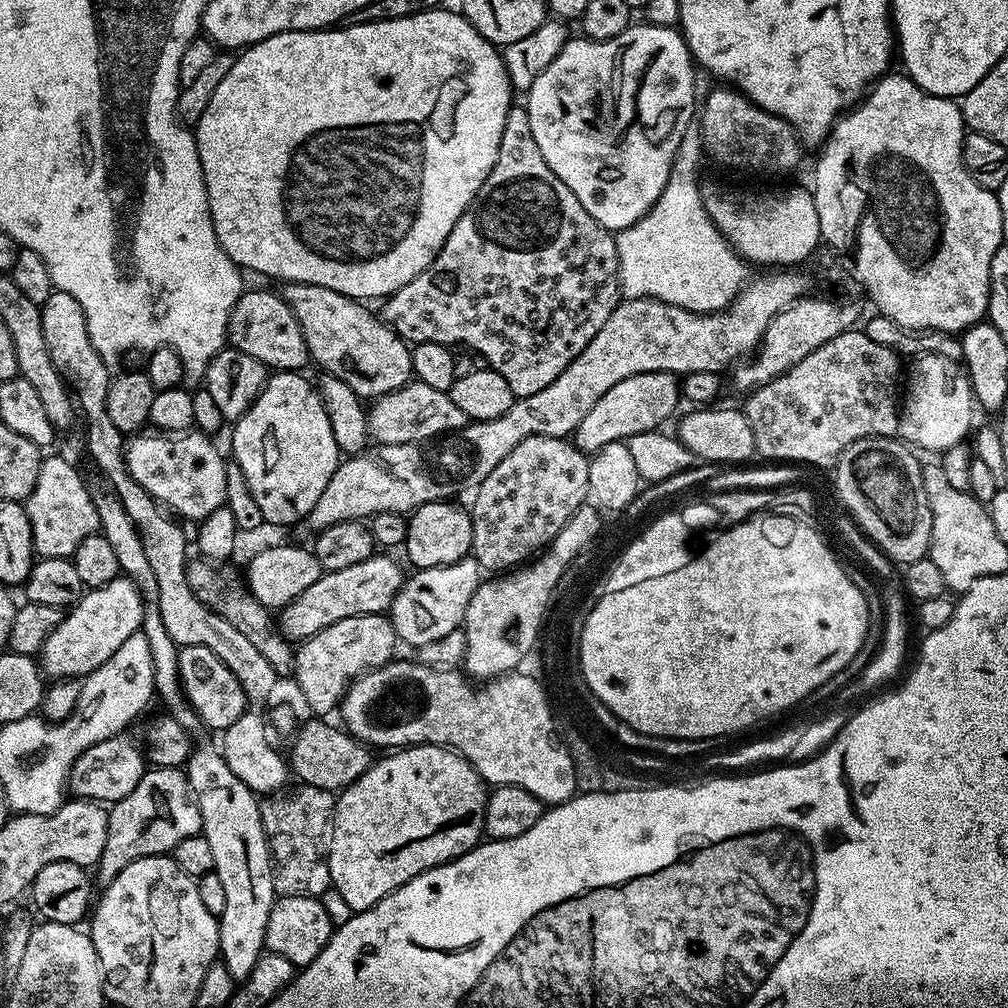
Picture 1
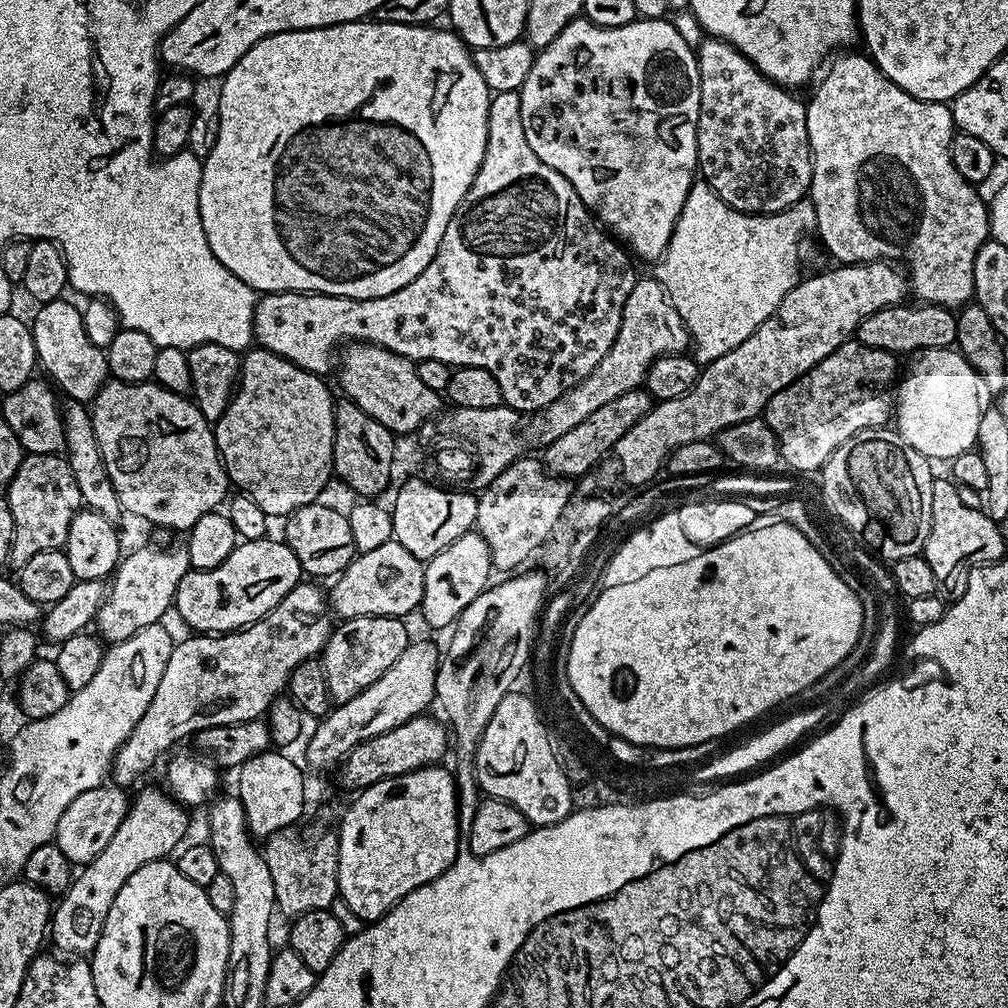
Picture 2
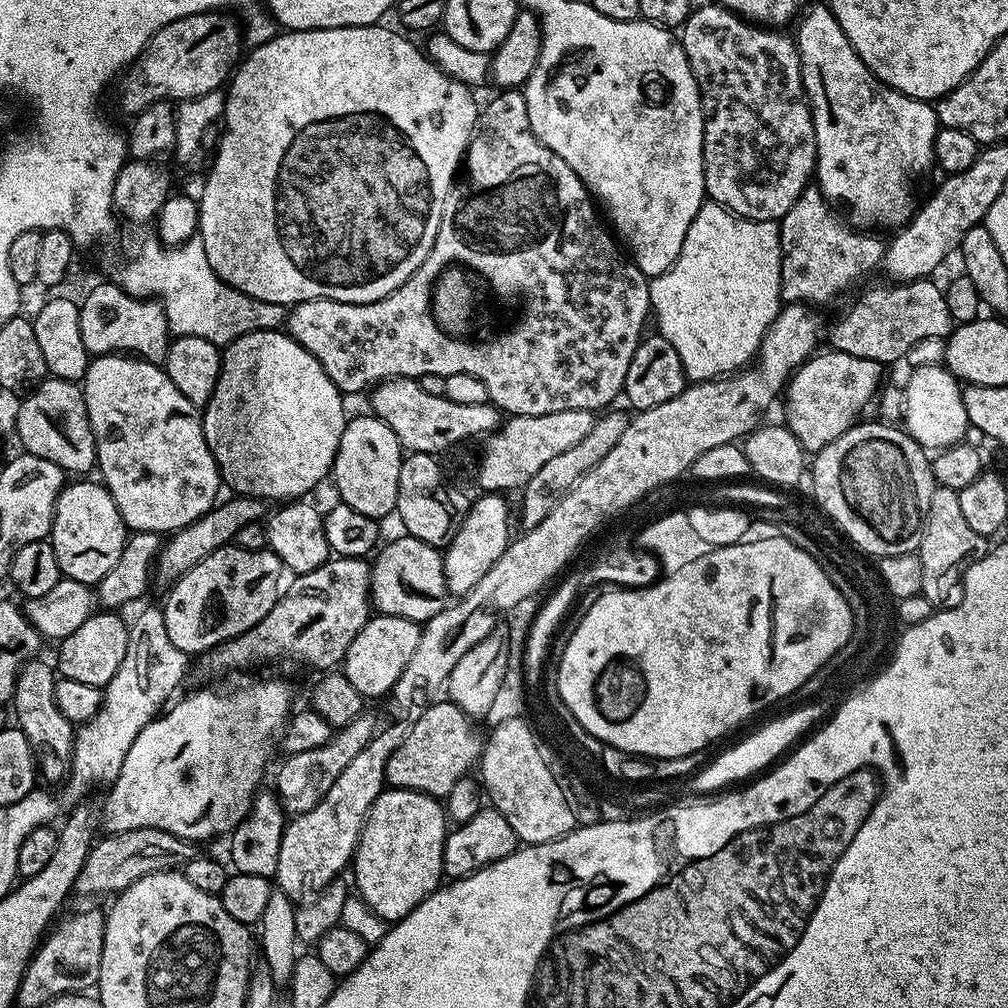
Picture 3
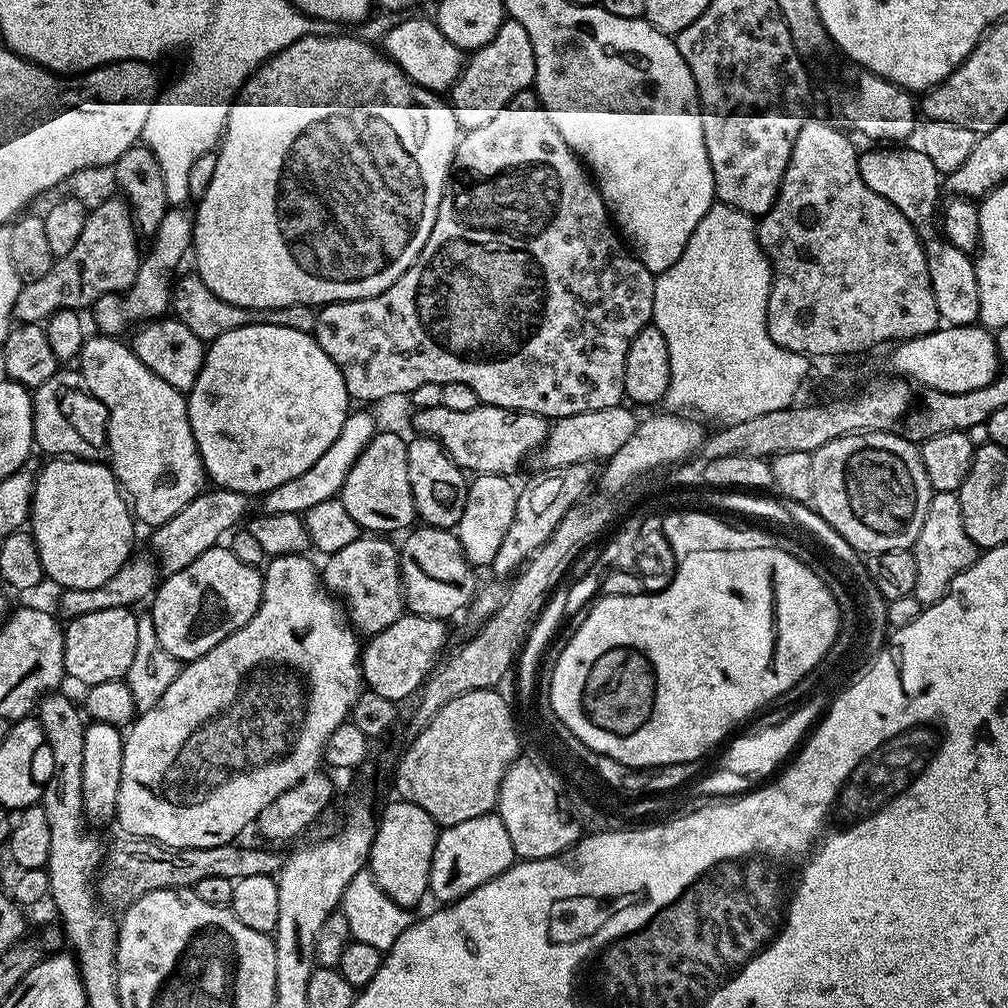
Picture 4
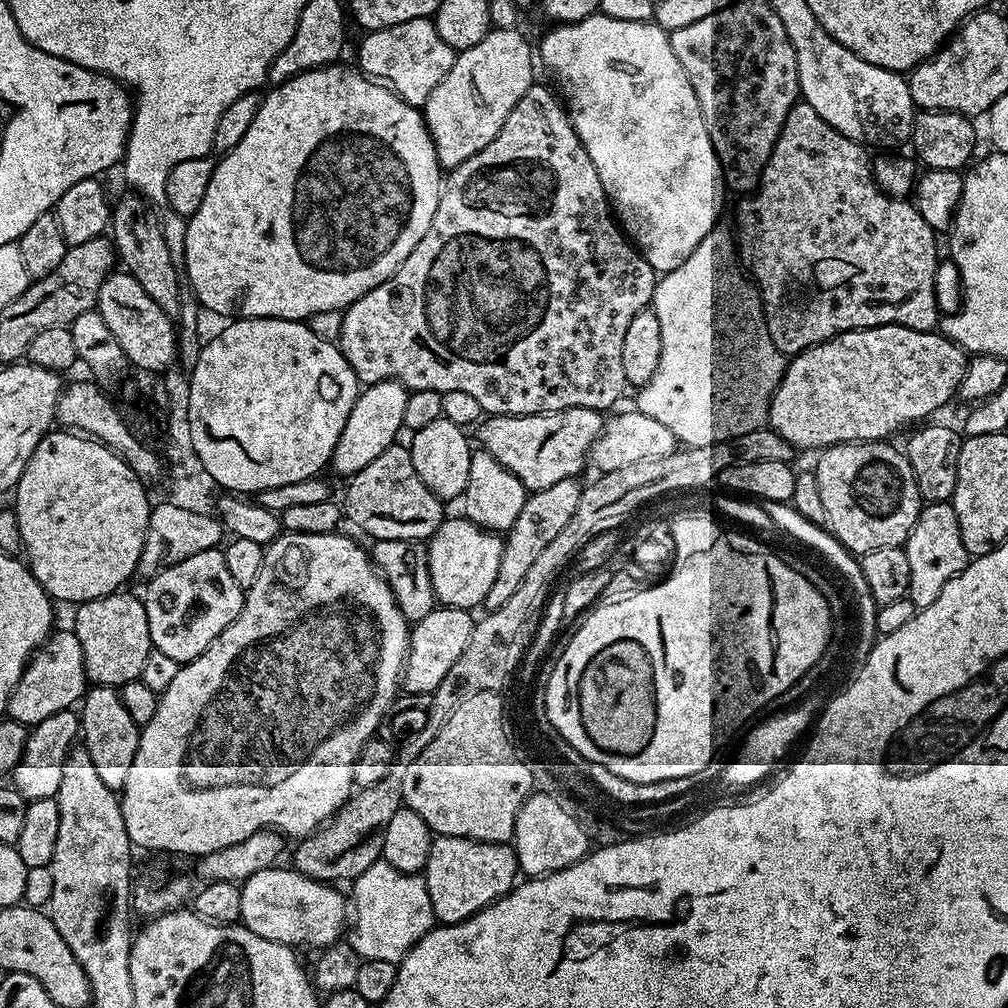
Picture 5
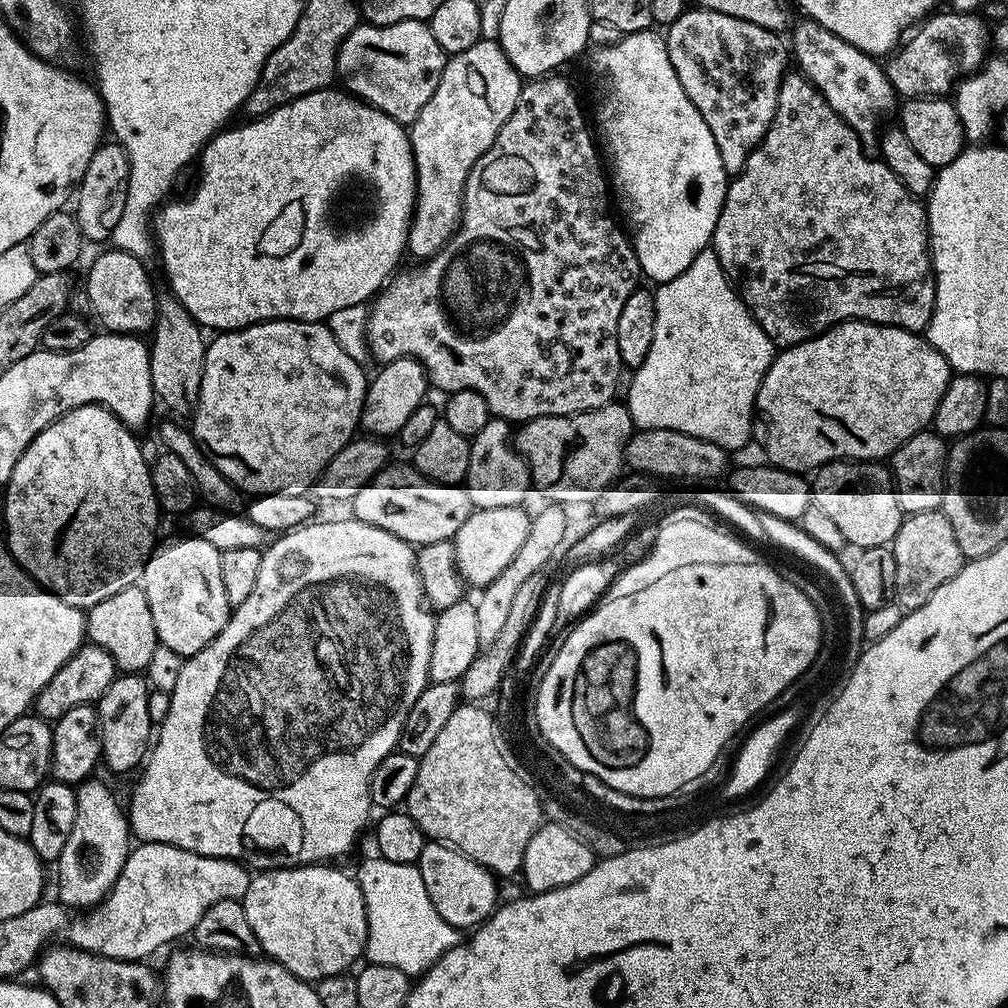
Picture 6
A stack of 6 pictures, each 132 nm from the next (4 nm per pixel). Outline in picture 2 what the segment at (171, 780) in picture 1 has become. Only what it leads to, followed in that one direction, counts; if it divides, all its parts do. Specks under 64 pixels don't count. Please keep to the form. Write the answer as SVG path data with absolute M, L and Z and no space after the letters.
M148 788L133 797L122 825L114 838L106 842L106 850L73 875L72 883L53 907L50 944L52 940L57 953L84 958L96 949L98 938L102 938L102 926L106 926L106 914L110 914L110 906L114 906L114 898L118 898L126 878L150 862L171 857L185 843L188 818L187 809L165 791Z

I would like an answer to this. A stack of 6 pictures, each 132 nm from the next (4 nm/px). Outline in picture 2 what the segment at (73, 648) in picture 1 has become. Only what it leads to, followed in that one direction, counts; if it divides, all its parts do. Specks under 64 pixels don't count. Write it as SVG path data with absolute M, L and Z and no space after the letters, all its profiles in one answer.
M169 543L167 546L149 546L136 548L125 555L120 563L115 565L110 577L108 596L102 602L94 621L95 631L101 641L109 645L122 642L138 630L151 624L159 624L170 612L176 599L178 582L189 572L188 554L183 543Z

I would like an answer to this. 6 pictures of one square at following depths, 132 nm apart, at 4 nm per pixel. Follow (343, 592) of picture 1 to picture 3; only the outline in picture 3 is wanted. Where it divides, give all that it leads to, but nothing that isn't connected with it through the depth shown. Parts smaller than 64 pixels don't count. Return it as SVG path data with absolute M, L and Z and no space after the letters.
M400 534L397 540L386 544L375 553L370 564L372 569L370 600L375 611L385 616L423 622L434 618L434 614L448 607L450 593L446 586L441 549L407 534Z

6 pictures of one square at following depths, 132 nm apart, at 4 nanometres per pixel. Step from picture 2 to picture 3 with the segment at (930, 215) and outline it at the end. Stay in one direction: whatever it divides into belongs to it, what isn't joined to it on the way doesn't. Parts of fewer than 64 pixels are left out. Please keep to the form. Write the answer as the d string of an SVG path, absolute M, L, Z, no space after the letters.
M827 3L811 4L795 25L794 39L816 135L815 183L829 204L836 206L839 200L844 200L848 207L847 219L857 229L899 230L912 219L912 213L918 207L918 200L912 197L916 179L934 168L934 138L938 131L936 109L927 100L915 100L883 84L868 69L866 62L858 58Z

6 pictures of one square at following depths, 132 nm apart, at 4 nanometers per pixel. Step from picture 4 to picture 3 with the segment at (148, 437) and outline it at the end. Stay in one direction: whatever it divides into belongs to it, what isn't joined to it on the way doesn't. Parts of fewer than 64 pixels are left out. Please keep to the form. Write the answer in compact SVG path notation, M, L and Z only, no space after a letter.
M132 354L97 355L89 359L82 387L86 414L96 439L99 479L111 494L125 529L175 534L216 507L222 481L214 454L206 446L201 409L179 392L161 365Z

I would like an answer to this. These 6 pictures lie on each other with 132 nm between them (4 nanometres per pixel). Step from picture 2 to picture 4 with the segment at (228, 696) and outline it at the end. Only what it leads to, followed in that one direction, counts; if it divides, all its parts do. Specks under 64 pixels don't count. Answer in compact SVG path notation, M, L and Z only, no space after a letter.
M362 534L350 546L343 550L331 553L327 557L328 565L322 568L322 579L325 588L337 598L342 598L343 607L346 609L346 615L350 621L351 627L357 633L371 638L377 636L386 626L394 626L398 618L405 615L406 605L404 602L404 583L400 573L400 553L397 545L391 544L391 539L385 538L380 534Z

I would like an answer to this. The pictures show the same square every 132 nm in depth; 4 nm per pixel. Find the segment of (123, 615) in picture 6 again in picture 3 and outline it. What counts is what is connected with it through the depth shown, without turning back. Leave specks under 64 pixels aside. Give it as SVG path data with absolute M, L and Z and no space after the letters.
M98 610L70 638L59 641L60 653L54 659L59 675L66 680L86 682L86 686L103 689L118 674L118 666L122 666L122 658L126 658L129 625L124 624L123 615L112 610Z

